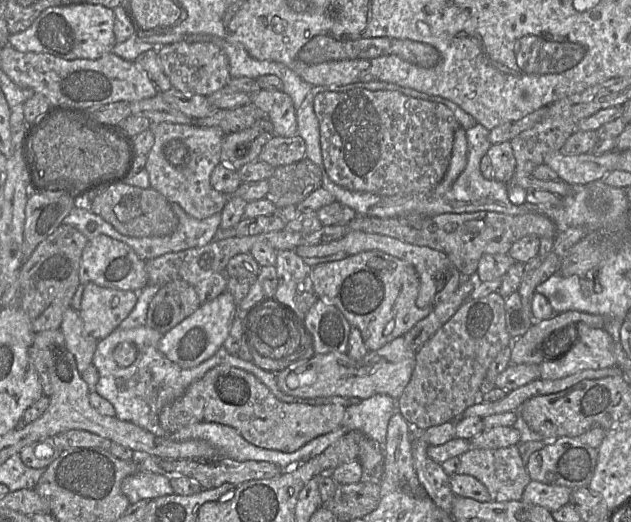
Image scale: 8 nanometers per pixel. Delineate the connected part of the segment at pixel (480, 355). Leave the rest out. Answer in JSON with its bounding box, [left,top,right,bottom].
[397,292,513,431]

